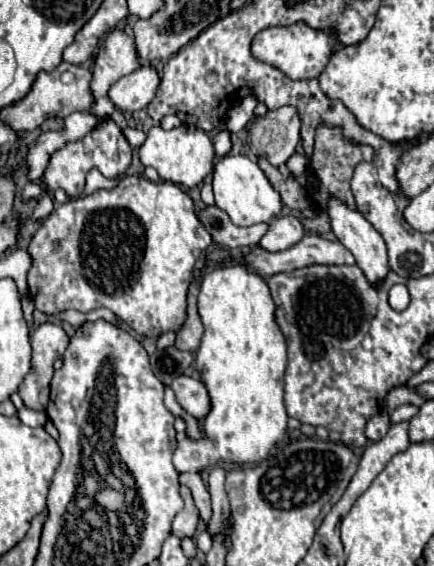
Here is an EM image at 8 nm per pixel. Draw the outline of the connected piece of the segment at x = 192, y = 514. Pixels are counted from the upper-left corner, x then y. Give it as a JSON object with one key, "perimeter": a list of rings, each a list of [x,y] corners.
{"perimeter":[[[180,487],[180,495],[184,499],[184,509],[178,513],[178,517],[172,523],[172,533],[180,539],[184,537],[194,537],[198,529],[198,509],[194,505],[194,499],[190,497],[188,487]]]}

